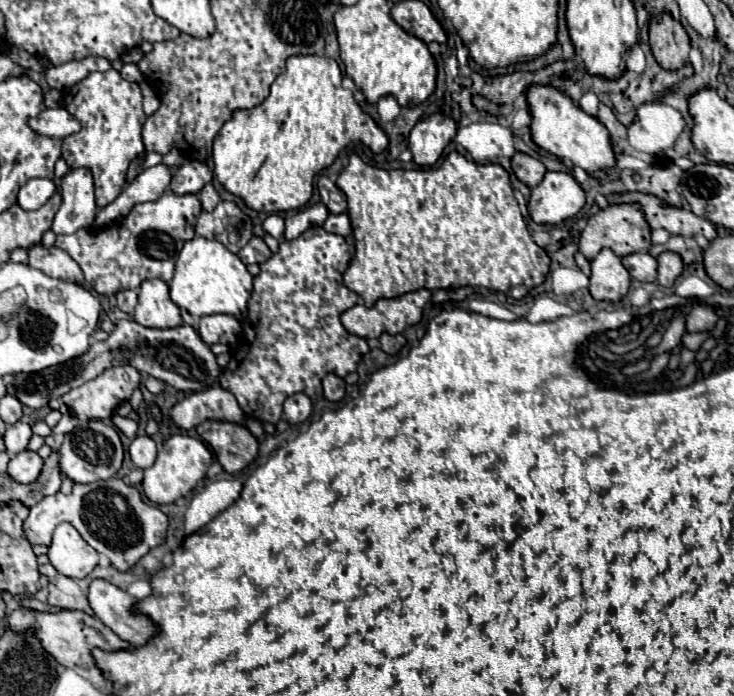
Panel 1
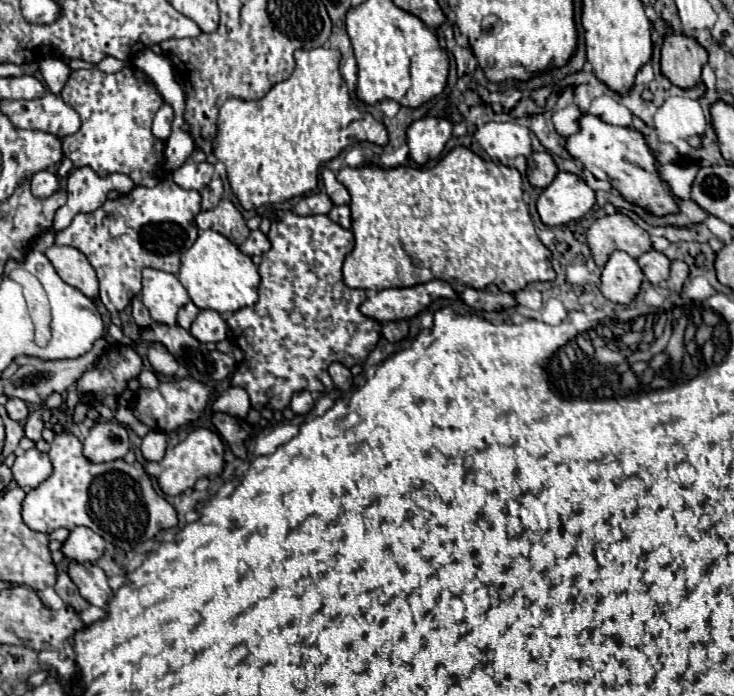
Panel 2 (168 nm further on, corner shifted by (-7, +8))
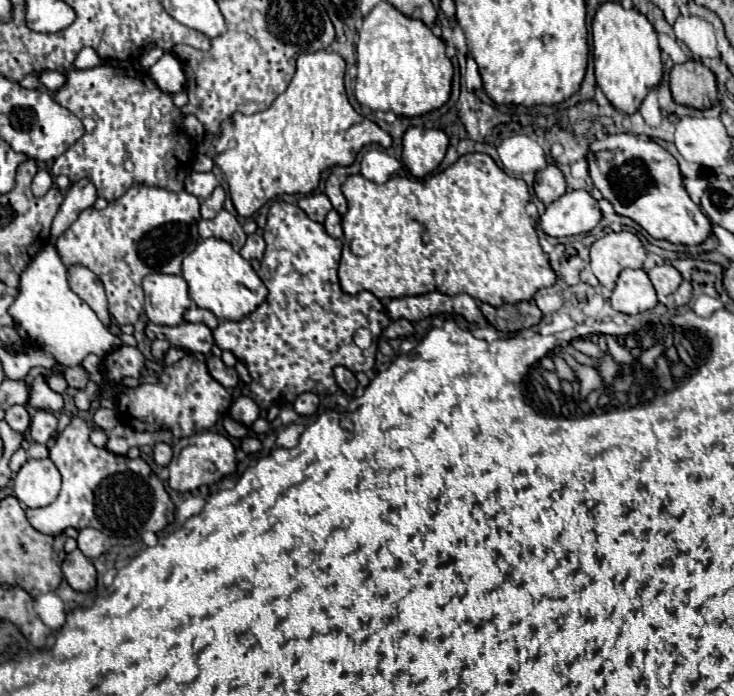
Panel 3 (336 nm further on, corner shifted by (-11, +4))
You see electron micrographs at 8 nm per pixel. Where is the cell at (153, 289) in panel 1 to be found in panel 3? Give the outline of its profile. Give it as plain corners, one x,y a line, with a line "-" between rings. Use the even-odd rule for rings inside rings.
148,274
142,280
142,288
146,294
146,304
144,312
152,324
162,324
162,326
178,326
184,320
184,312
190,308
192,300
188,296
188,284
184,284
182,276
170,276
170,274

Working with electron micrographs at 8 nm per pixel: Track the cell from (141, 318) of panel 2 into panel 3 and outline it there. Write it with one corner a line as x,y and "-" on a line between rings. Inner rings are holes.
182,322
174,328
170,326
158,326
158,324
148,324
146,326
146,336
150,340
156,338
166,338
172,346
186,348
194,354
210,354
210,348
214,346
212,330
206,324
192,324
192,322

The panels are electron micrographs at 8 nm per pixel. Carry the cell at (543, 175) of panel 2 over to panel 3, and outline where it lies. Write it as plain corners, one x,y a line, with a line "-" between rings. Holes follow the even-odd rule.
550,164
546,170
540,170
536,174
534,190
536,190
536,196
544,202
544,206
558,200
566,192
566,182
560,168
556,164

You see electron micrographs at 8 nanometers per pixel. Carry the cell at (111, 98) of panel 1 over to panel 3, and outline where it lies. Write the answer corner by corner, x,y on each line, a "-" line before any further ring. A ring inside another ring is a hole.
108,64
94,66
88,70
68,70
66,82
58,88
54,100
76,114
86,132
84,136
68,148
62,156
58,156
52,164
54,176
68,176
70,182
78,182
82,178
92,180
98,190
98,196
104,200
120,198
134,184
150,184
168,190
182,190
184,178
190,174
190,152
194,148
186,130
182,128
182,112
174,106
172,96
162,92
148,72
138,72
134,68
112,68

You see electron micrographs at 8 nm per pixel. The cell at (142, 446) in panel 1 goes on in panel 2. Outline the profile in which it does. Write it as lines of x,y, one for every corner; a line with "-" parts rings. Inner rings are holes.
148,432
144,438
142,438
142,456
146,460
152,460
152,462
160,462
164,458
164,450
166,450
166,434
164,432

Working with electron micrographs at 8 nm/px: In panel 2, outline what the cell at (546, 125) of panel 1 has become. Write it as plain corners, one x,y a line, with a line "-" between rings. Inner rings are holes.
582,114
578,120
578,132
566,136
566,150
572,158
580,160
586,170
590,170
596,178
610,180
612,186
630,202
640,204
654,212
656,216
676,212
676,198
668,188
662,186
662,180
654,166
654,154
646,146
640,132
634,128
612,126
598,116

